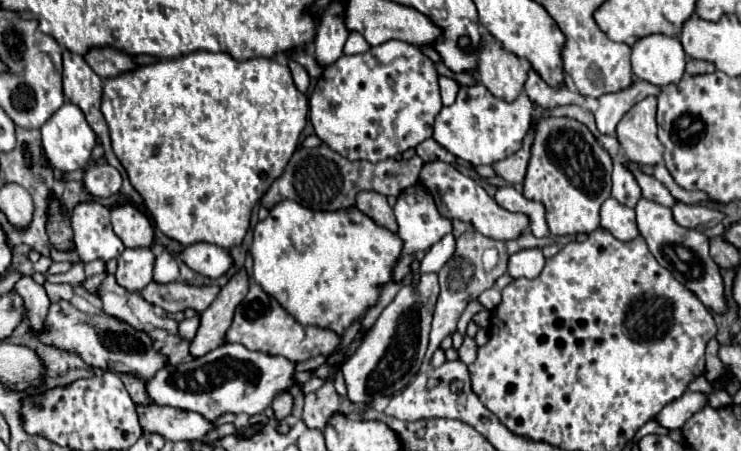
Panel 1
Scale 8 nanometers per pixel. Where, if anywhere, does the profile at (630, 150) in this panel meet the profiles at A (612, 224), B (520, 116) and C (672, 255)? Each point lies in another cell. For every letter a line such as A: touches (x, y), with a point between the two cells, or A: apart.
A: apart
B: apart
C: apart

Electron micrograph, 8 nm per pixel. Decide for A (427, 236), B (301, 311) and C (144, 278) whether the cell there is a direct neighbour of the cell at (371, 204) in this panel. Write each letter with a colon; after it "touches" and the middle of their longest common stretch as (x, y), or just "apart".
A: touches (395, 220)
B: touches (375, 221)
C: apart

